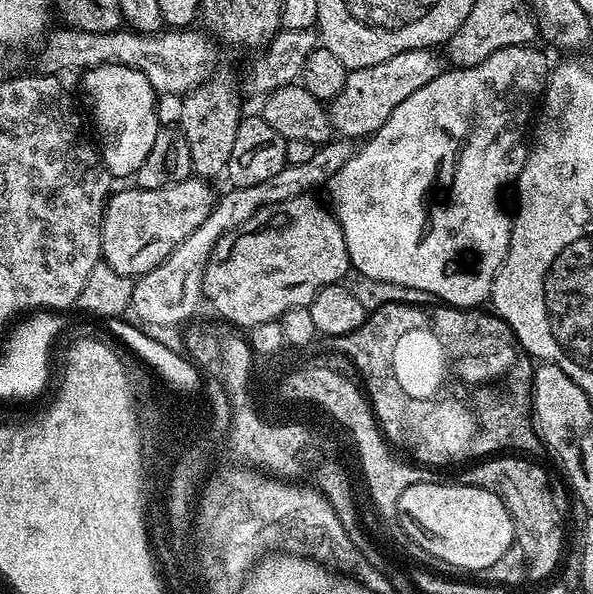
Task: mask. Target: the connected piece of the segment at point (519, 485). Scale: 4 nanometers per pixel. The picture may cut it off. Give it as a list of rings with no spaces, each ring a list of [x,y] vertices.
[[[488,456],[469,465],[462,478],[463,485],[477,486],[494,492],[498,500],[510,512],[512,527],[516,533],[515,545],[522,548],[528,559],[528,578],[553,577],[552,569],[561,565],[564,554],[564,514],[556,503],[552,482],[548,474],[528,456]]]

